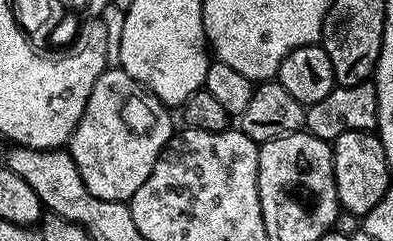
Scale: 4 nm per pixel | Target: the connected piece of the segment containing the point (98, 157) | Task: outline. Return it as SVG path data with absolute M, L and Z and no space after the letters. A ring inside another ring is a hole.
M106 68L91 89L91 99L72 136L67 152L75 159L87 191L99 199L128 202L147 183L147 175L155 167L169 138L174 136L173 117L157 96L144 89L121 68Z

